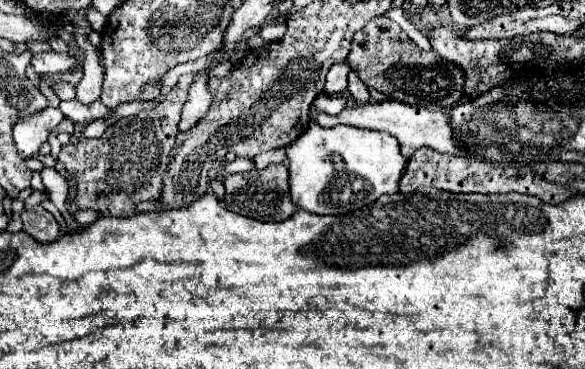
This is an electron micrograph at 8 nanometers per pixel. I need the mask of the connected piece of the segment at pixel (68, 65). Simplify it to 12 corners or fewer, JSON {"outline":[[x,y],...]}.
{"outline":[[39,53],[31,61],[39,75],[67,73],[79,67],[75,55]]}

